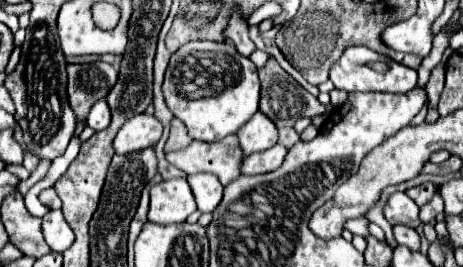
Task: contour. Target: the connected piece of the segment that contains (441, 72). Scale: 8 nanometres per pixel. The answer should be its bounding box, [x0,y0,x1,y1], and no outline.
[426,64,445,108]

